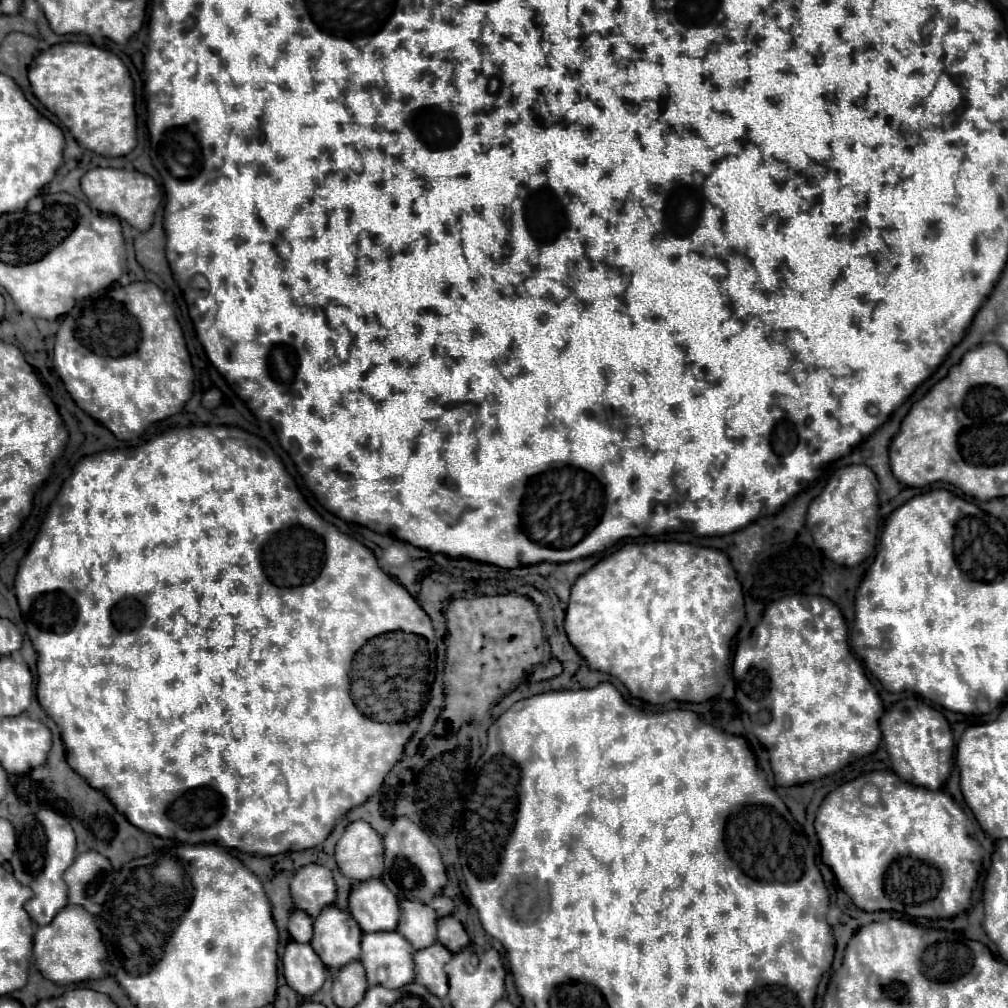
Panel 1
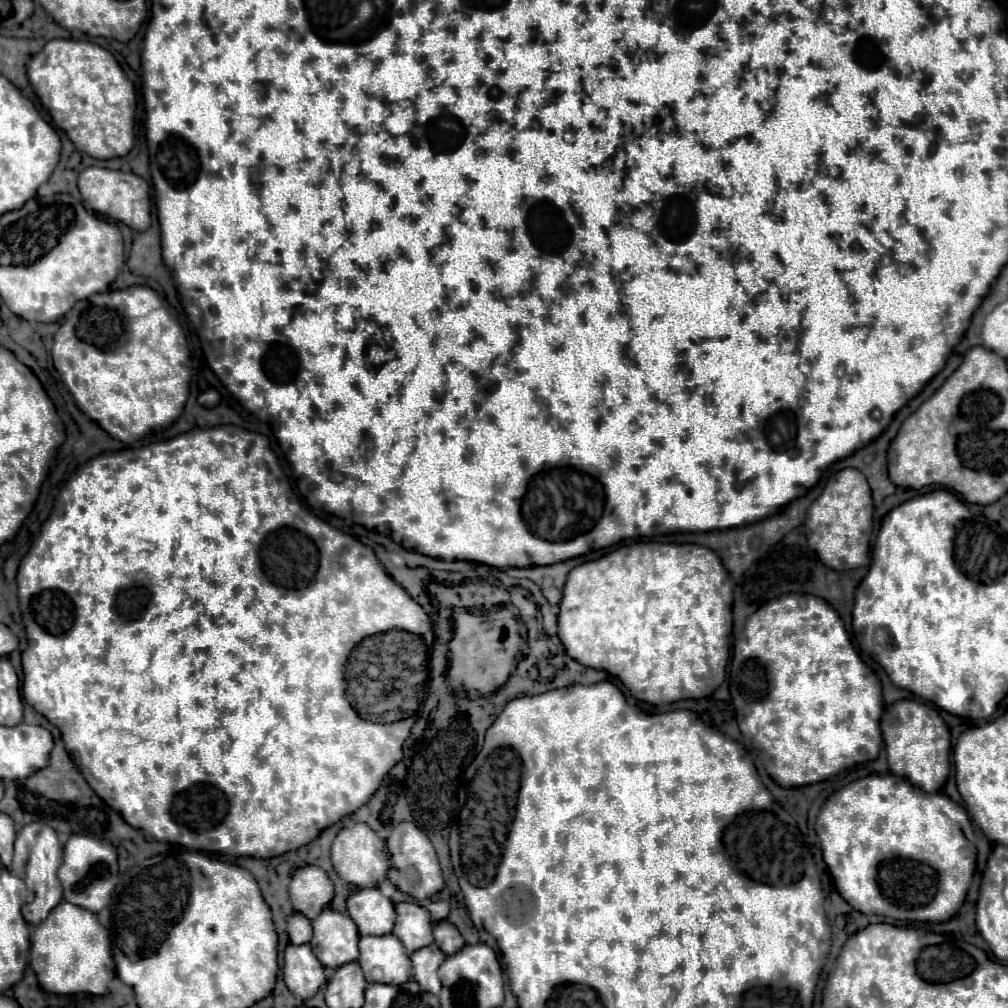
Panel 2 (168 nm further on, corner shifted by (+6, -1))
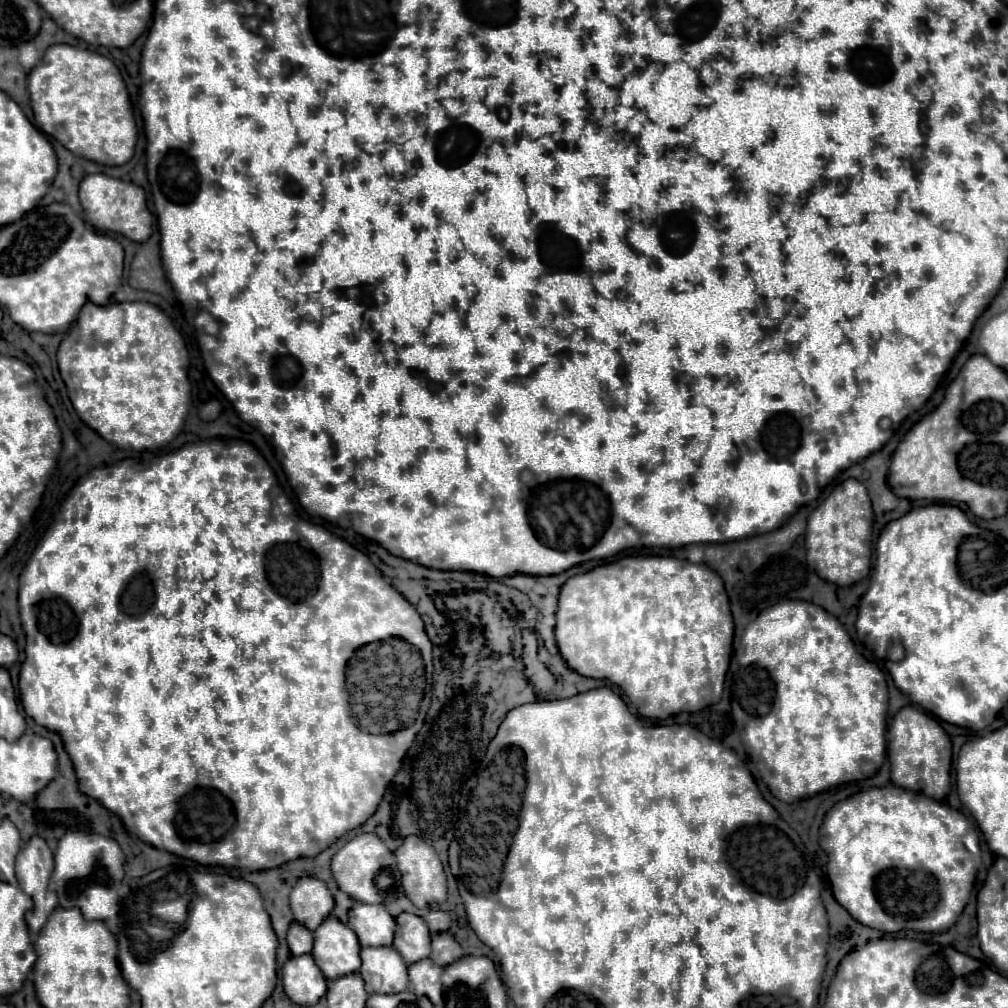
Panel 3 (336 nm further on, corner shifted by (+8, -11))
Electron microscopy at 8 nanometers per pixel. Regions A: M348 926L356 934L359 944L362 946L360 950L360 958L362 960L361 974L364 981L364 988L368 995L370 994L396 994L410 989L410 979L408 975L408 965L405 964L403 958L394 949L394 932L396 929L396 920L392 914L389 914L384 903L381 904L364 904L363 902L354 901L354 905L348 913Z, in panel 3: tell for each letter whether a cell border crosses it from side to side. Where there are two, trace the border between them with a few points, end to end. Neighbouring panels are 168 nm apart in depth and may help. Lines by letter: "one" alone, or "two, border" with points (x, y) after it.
A: two, border (392, 945), (377, 946), (362, 947)

